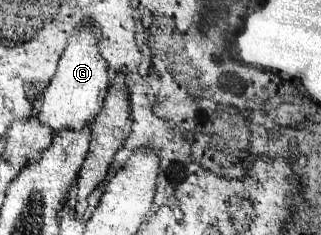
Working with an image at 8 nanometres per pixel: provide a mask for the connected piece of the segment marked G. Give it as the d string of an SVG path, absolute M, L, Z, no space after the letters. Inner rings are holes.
M86 25L86 29L82 29L78 35L74 35L60 57L54 79L44 91L42 105L38 107L36 119L42 125L50 127L54 135L60 135L62 131L82 131L102 111L102 103L110 83L108 83L106 61L98 55L98 49L96 49L98 37L100 37L98 29L90 25Z

